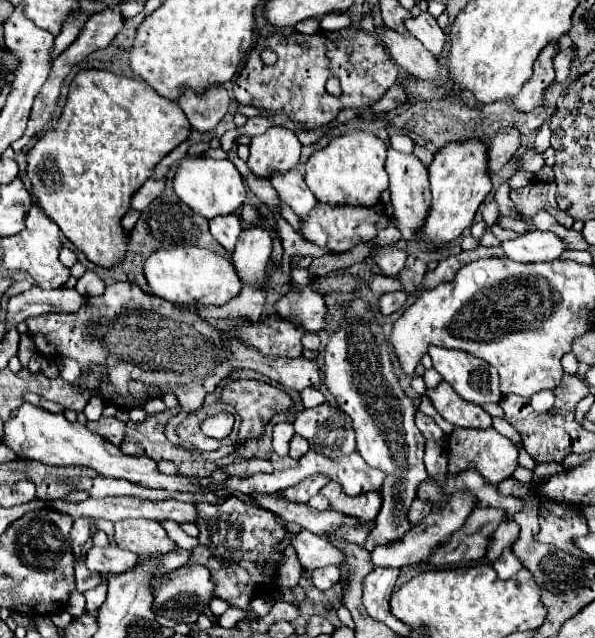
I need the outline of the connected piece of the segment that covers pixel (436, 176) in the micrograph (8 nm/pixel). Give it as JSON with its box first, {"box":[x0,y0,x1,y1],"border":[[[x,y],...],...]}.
{"box":[415,141,491,253],"border":[[[477,141],[467,143],[449,143],[437,151],[433,163],[427,167],[431,177],[431,209],[425,217],[425,223],[415,233],[417,241],[429,241],[427,253],[437,251],[441,245],[459,239],[465,227],[471,227],[477,207],[483,203],[491,191],[491,179],[487,171],[487,145]]]}

